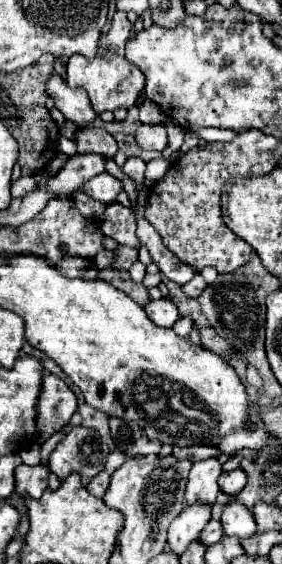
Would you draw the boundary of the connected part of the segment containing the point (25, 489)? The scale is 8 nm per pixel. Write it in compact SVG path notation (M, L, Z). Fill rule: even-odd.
M20 464L16 468L16 494L18 496L30 496L30 498L40 498L42 492L46 490L48 486L48 466L26 466L26 464Z

